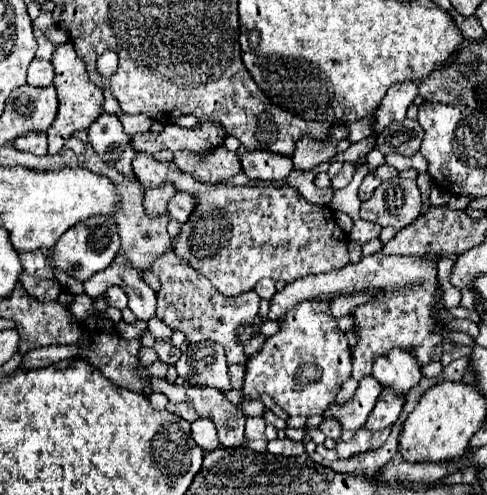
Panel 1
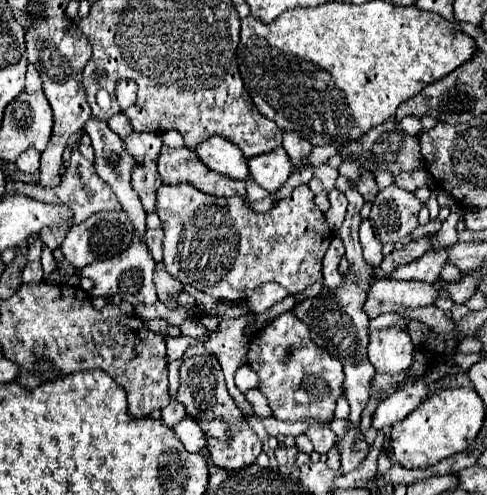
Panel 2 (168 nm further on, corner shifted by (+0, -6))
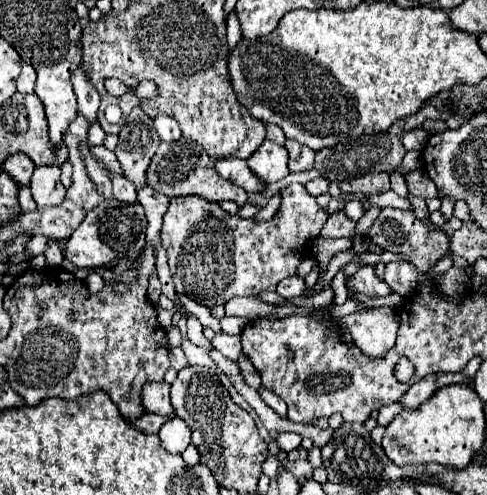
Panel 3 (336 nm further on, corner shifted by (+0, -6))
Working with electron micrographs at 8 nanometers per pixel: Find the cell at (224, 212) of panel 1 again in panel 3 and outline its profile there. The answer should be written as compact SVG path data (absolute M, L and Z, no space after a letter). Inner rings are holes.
M290 184L282 190L280 210L266 222L240 218L238 214L230 216L220 204L190 194L188 198L170 200L160 230L160 242L168 254L176 292L212 308L226 304L234 296L256 296L266 290L274 292L282 278L296 276L296 268L308 252L310 240L320 234L326 218L328 212L316 204L316 198L310 196L302 184Z

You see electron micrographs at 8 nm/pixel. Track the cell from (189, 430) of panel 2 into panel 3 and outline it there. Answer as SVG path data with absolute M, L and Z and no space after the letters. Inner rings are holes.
M170 418L158 432L162 446L172 454L182 454L190 444L190 430L180 418Z

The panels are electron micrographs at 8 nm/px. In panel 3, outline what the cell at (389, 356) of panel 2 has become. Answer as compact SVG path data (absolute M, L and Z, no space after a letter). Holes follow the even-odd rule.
M372 308L362 314L352 314L350 320L350 334L356 342L356 346L368 356L368 358L384 358L390 348L394 348L394 342L398 338L398 326L400 316L392 308Z

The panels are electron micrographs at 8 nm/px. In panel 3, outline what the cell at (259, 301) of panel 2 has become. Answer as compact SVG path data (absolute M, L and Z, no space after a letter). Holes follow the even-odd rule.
M292 276L292 278L284 278L276 292L282 296L282 298L296 298L296 296L302 296L306 292L306 286L304 286L304 280L298 278L298 276Z

